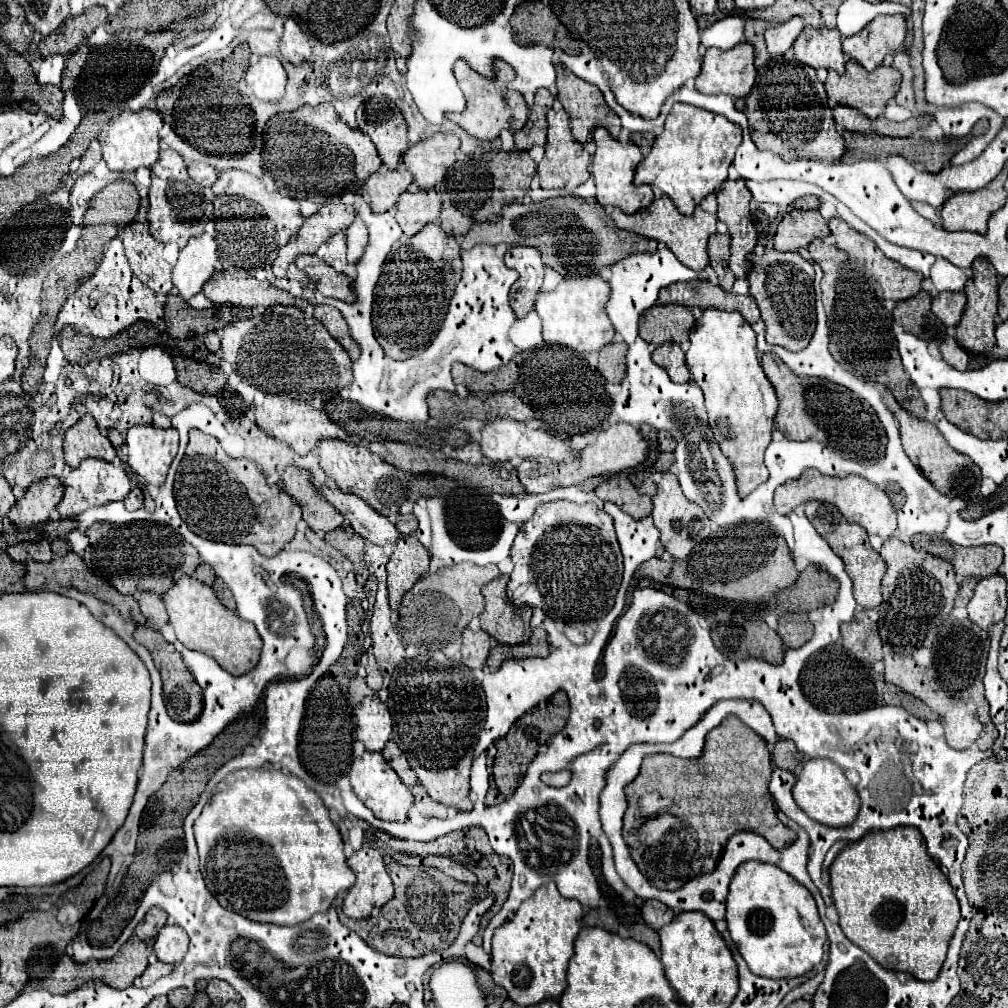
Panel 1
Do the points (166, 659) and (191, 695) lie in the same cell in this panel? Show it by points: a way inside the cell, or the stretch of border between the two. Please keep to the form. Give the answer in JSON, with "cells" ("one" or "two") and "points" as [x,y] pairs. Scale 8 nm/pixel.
{"cells":"one","points":[[178,677]]}

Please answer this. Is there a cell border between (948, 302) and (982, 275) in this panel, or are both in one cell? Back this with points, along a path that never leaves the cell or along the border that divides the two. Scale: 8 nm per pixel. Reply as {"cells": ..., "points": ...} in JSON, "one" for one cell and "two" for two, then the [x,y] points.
{"cells":"two","points":[[956,327],[959,324],[959,321],[961,321],[961,317],[963,316],[966,307],[966,295],[964,292]]}

